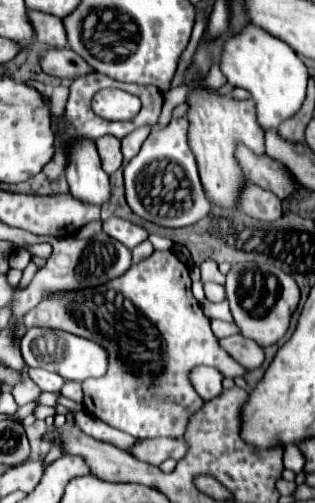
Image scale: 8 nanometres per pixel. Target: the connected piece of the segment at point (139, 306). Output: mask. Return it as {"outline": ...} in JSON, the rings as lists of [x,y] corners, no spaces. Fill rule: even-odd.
{"outline":[[[156,250],[152,256],[140,260],[138,264],[132,264],[122,276],[108,280],[106,284],[46,296],[24,316],[24,324],[28,328],[40,326],[66,330],[76,336],[94,340],[108,350],[108,372],[102,378],[88,378],[82,382],[84,408],[88,414],[134,438],[182,438],[190,414],[200,410],[200,406],[204,404],[204,400],[194,392],[188,380],[188,372],[194,366],[206,364],[218,368],[226,378],[244,376],[246,372],[220,348],[218,338],[210,330],[210,320],[204,316],[198,300],[192,296],[188,266],[182,264],[172,250]]]}

